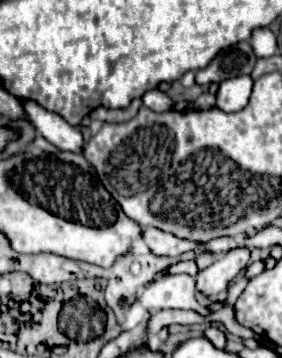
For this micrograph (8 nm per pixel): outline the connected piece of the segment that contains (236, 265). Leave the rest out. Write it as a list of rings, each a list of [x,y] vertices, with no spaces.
[[[244,247],[224,253],[216,263],[198,271],[198,275],[196,275],[198,293],[208,297],[208,295],[218,295],[218,293],[226,291],[228,285],[232,283],[232,279],[242,269],[246,269],[248,259],[250,259],[250,251]]]

